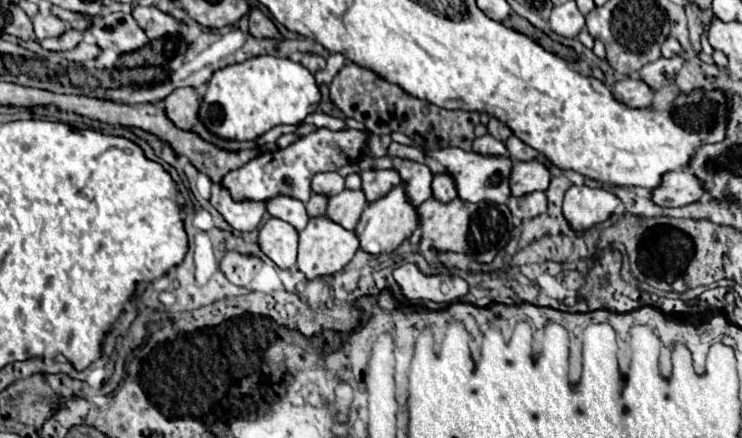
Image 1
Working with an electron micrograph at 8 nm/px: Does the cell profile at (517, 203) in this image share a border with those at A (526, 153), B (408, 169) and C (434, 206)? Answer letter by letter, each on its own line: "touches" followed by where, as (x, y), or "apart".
A: apart
B: apart
C: touches (509, 209)

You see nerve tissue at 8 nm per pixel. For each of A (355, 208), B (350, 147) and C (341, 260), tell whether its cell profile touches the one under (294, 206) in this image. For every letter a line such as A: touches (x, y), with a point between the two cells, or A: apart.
A: apart
B: touches (288, 195)
C: touches (305, 225)

